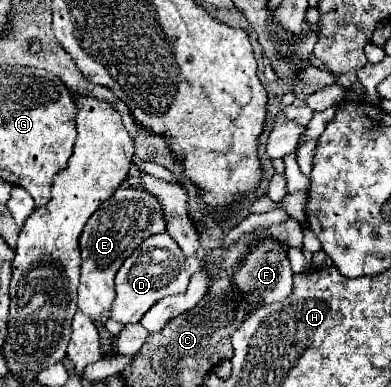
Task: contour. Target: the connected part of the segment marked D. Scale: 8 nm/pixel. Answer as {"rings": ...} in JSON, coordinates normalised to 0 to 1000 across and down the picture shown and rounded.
{"rings":[[[402,602],[371,618],[335,664],[320,669],[294,716],[294,798],[289,819],[309,835],[355,835],[361,819],[417,767],[473,757],[488,711],[473,700],[473,659],[427,602]]]}

